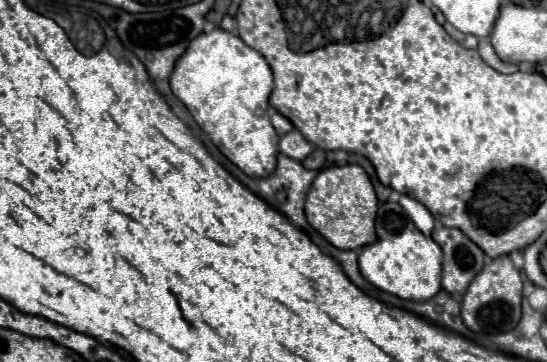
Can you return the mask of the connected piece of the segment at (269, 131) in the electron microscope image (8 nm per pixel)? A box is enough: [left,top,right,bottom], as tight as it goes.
[170,29,280,177]

